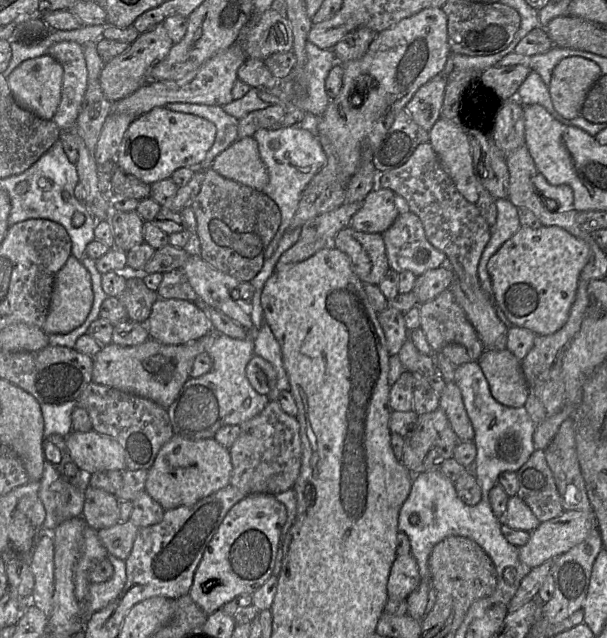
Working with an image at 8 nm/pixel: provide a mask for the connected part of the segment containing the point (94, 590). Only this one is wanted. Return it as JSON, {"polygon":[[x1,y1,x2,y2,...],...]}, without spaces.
{"polygon":[[109,554,108,560,113,566,113,575,105,582,90,584,86,599,82,604,82,617,84,617,85,622,92,613,109,605,120,594,125,585,125,561,111,554]]}

